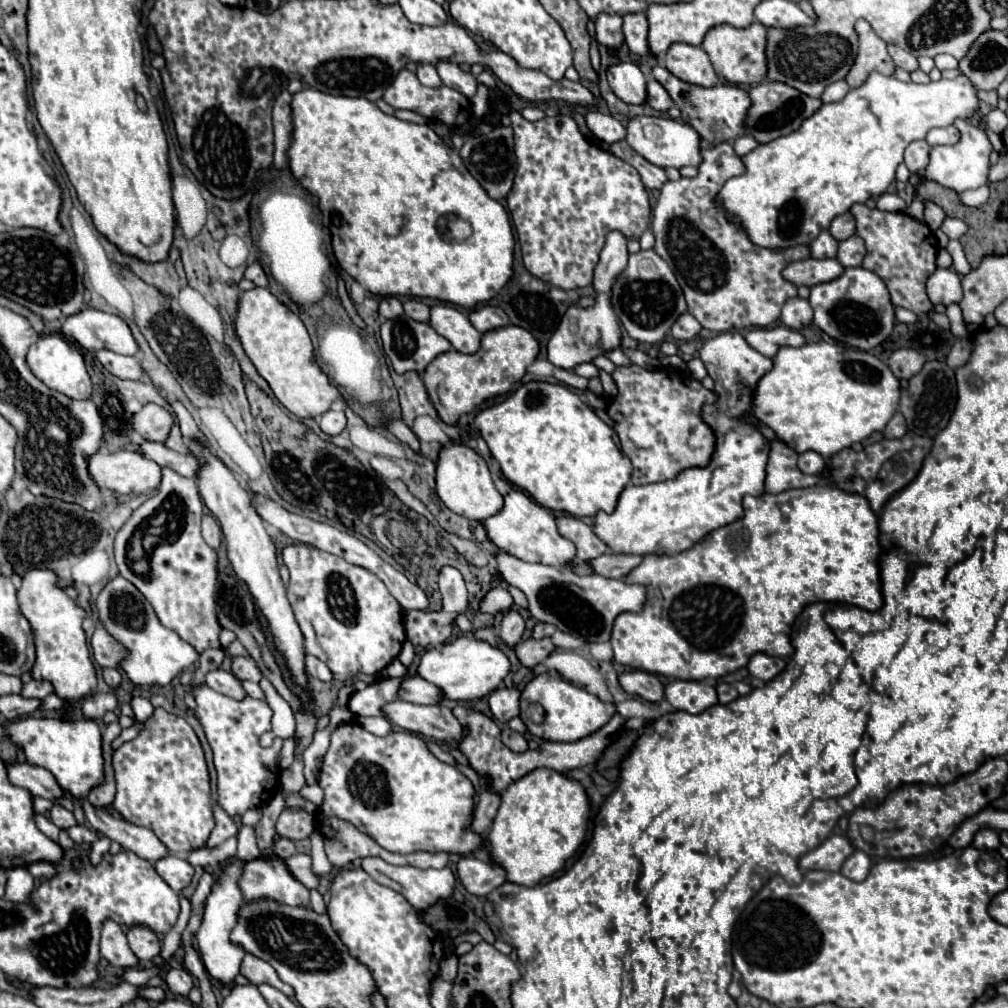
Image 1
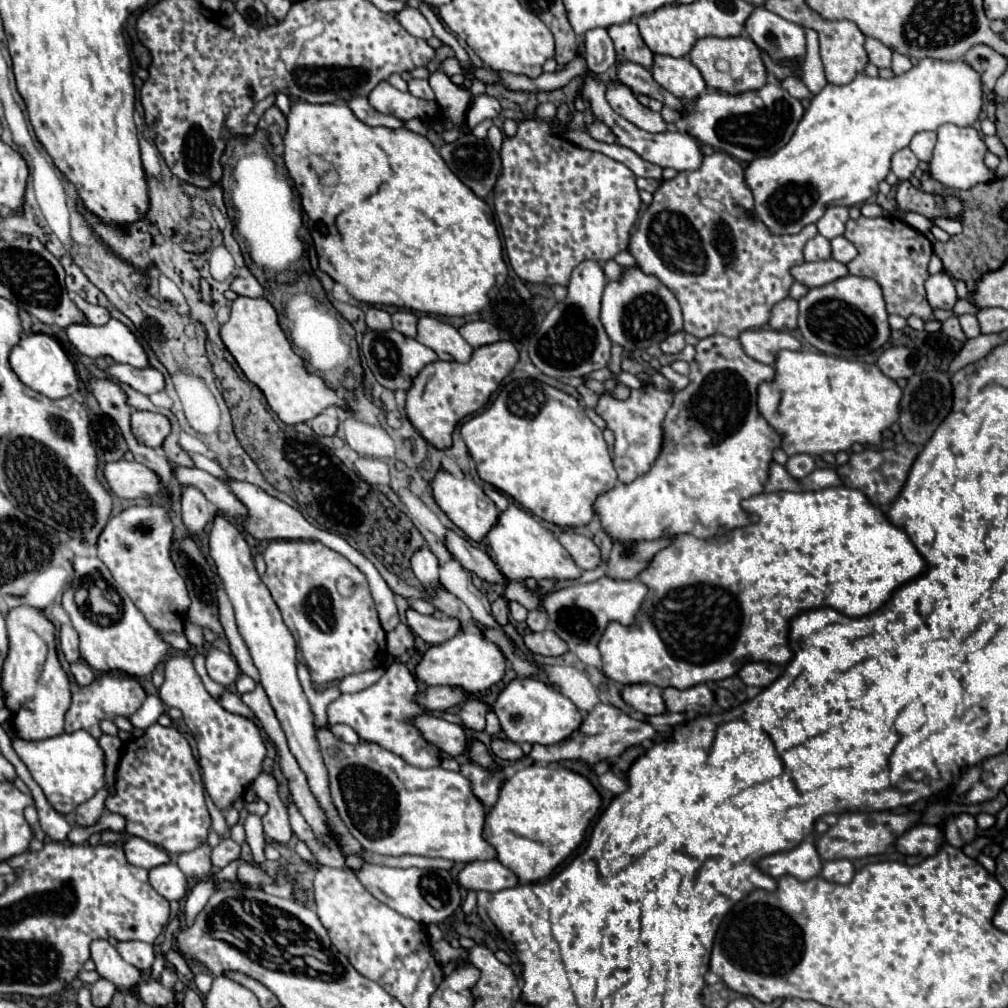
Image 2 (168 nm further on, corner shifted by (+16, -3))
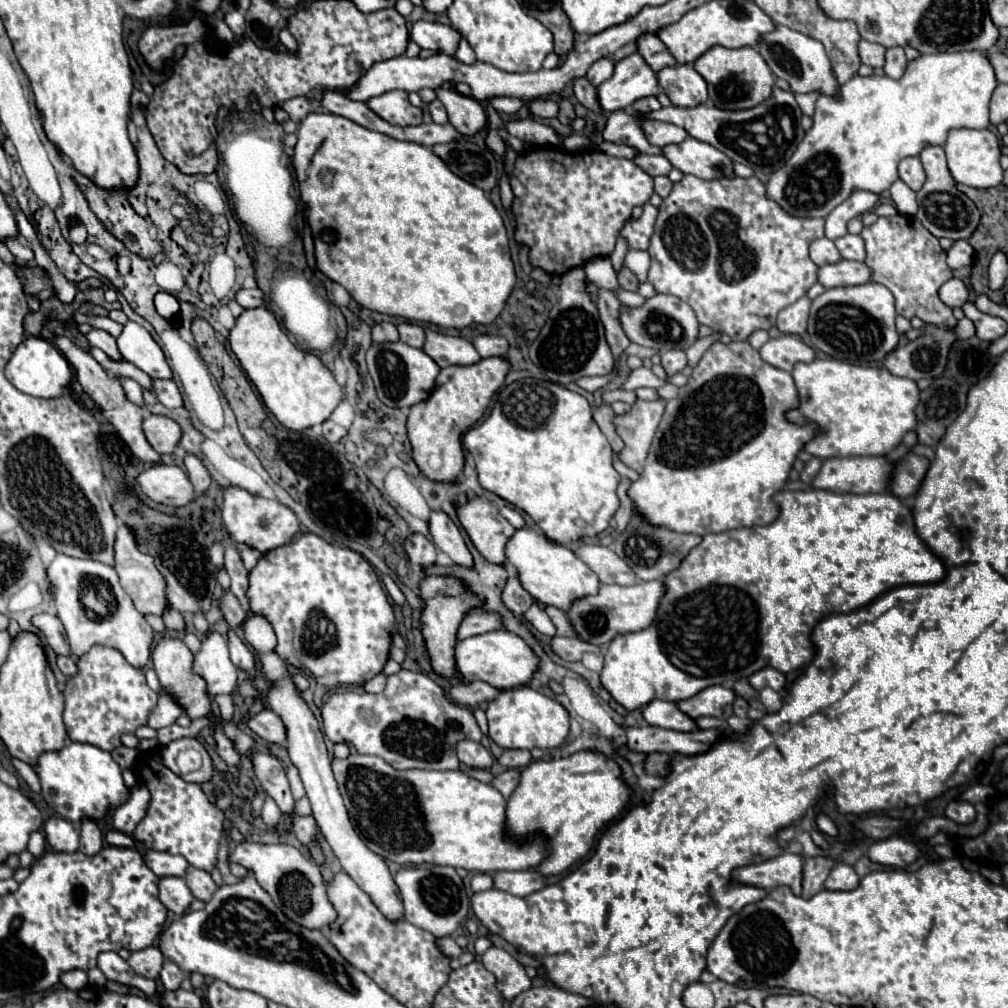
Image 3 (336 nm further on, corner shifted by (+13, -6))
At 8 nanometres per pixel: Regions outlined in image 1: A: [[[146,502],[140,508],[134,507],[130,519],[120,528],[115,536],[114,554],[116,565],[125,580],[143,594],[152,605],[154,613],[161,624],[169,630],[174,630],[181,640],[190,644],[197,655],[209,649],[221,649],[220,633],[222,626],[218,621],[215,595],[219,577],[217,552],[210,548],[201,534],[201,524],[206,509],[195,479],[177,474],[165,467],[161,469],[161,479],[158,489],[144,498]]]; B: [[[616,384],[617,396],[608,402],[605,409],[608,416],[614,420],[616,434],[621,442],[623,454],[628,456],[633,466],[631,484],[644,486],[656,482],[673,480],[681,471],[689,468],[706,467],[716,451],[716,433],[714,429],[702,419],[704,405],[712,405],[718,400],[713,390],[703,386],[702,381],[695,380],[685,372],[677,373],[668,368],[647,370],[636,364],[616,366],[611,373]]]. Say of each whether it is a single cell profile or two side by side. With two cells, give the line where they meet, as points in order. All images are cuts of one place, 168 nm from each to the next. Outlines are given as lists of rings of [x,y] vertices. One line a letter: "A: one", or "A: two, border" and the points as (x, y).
A: one
B: one

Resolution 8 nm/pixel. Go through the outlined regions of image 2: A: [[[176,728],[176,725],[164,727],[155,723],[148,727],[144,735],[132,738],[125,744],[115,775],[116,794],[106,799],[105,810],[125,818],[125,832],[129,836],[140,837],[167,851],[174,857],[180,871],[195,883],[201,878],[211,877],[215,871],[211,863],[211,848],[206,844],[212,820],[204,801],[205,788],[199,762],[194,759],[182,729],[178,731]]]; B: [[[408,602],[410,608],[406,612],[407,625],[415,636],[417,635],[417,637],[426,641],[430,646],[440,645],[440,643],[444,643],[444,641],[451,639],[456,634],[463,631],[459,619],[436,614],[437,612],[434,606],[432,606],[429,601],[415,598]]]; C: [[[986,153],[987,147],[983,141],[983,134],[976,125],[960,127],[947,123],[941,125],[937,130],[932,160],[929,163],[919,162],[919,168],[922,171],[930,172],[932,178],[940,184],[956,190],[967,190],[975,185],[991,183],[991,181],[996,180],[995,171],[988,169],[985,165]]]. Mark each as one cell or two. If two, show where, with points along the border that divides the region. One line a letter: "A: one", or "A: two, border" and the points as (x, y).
A: two, border (205, 844), (177, 854), (174, 857)
B: two, border (410, 608), (422, 614), (436, 614)
C: one

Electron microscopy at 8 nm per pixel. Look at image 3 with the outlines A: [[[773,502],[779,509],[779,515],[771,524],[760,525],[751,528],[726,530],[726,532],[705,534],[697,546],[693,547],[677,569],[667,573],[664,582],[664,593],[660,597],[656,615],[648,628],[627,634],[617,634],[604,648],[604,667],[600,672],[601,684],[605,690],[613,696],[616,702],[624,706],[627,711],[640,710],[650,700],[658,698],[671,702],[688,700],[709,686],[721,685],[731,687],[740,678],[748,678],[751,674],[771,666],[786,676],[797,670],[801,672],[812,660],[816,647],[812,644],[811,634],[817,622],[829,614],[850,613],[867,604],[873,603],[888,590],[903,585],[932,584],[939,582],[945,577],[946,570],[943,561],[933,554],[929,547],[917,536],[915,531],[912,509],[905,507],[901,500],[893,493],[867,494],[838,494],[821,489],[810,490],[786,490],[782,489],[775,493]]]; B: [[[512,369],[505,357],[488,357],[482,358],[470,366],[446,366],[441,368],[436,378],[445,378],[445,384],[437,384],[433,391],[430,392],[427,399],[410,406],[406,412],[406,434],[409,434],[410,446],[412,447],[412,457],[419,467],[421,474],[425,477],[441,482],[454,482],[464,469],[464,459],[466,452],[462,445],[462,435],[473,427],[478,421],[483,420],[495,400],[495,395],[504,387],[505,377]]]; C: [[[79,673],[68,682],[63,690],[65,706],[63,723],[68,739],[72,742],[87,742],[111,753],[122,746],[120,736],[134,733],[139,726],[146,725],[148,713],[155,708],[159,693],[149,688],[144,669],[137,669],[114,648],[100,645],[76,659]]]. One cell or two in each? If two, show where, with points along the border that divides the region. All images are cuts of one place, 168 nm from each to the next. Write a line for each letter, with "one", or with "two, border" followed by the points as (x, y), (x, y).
A: one
B: one
C: one

